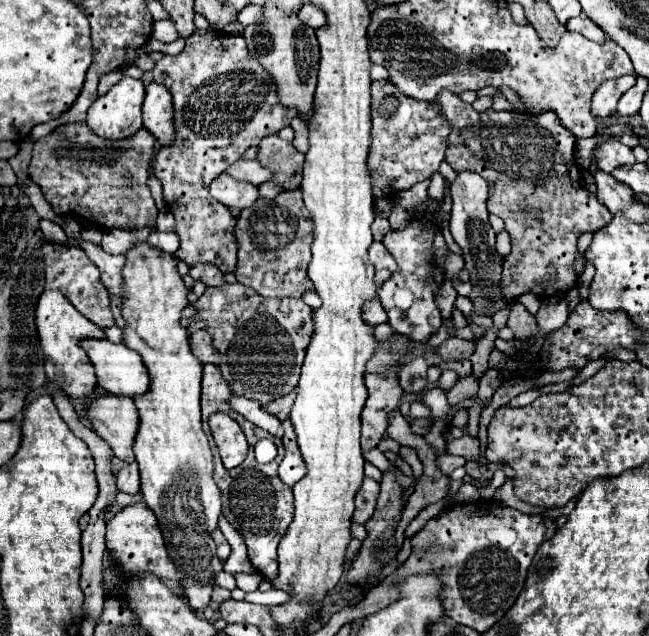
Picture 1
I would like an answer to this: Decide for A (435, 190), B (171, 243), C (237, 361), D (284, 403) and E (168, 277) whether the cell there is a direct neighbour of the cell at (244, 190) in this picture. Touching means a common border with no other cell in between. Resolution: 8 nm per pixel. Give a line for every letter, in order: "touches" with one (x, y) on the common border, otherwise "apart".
A: apart
B: apart
C: apart
D: apart
E: apart

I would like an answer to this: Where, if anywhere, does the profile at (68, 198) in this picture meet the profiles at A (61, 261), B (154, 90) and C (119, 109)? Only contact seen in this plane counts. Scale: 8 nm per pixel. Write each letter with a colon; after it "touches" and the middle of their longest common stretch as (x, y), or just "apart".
A: apart
B: touches (150, 132)
C: touches (108, 137)

